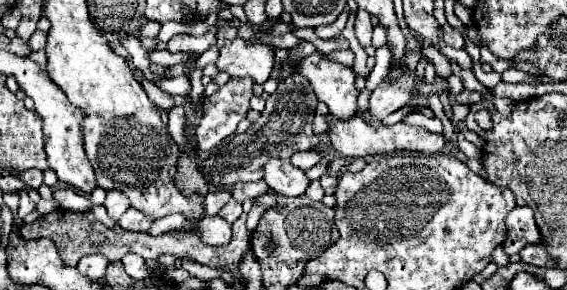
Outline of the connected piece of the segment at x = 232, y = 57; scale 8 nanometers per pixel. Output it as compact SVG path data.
M234 38L220 50L216 66L230 76L248 76L256 84L264 84L274 68L274 48L268 44L246 46L242 38Z

